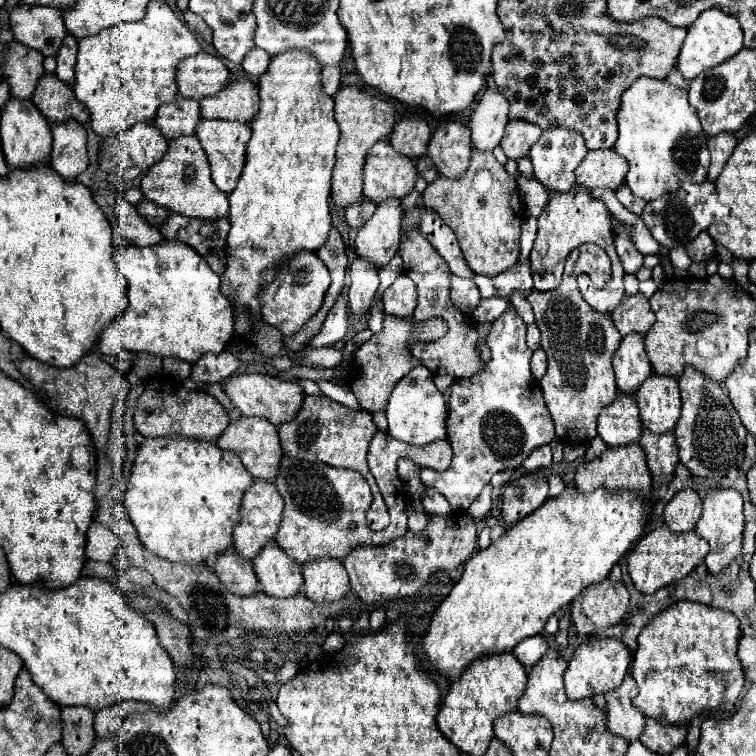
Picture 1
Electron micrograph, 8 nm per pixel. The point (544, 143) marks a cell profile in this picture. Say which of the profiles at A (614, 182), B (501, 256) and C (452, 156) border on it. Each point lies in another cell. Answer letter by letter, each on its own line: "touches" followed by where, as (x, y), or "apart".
A: touches (578, 166)
B: apart
C: apart

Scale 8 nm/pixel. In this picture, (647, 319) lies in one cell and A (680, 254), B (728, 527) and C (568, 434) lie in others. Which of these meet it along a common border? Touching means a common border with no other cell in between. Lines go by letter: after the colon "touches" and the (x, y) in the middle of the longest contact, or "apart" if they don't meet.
A: apart
B: apart
C: touches (615, 326)

